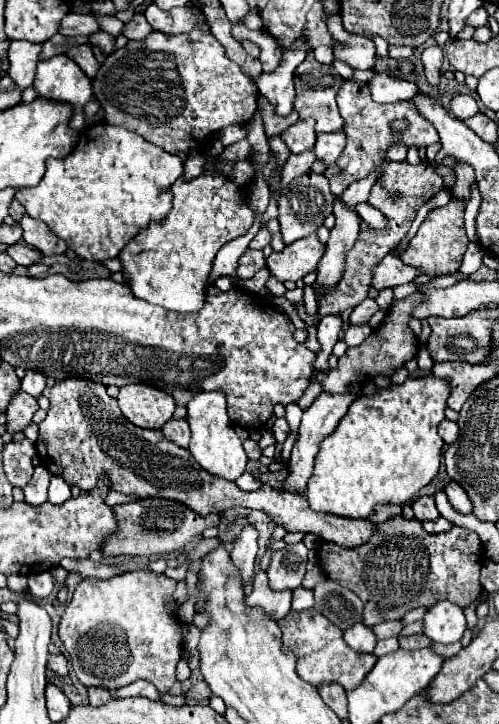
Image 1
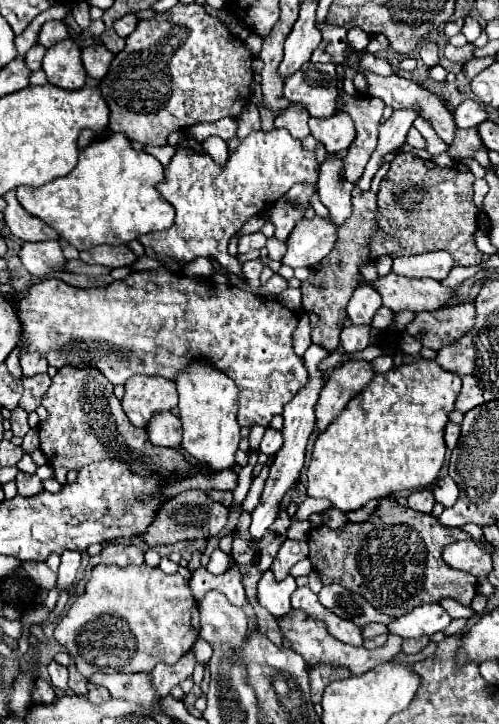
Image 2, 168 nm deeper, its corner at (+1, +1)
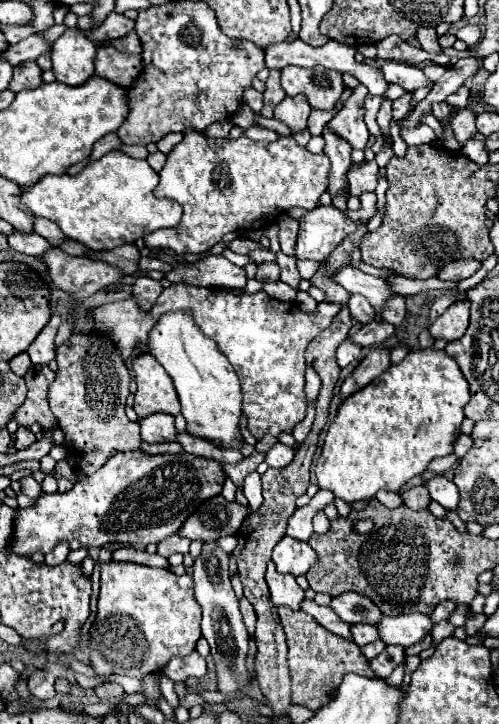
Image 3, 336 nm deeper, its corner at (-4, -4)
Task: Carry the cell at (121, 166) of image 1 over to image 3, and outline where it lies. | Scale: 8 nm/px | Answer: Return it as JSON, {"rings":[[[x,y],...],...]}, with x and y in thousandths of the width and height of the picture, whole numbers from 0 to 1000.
{"rings":[[[220,209],[204,220],[176,225],[156,242],[88,244],[48,264],[44,280],[72,300],[108,305],[140,330],[188,347],[208,347],[361,308],[365,286],[341,275],[313,275],[313,256],[317,239],[293,220],[269,220],[248,209]]]}

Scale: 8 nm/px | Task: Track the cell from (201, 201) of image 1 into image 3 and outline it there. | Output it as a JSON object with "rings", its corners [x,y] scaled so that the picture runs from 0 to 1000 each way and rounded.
{"rings":[[[369,181],[365,198],[357,198],[341,211],[329,233],[321,236],[321,253],[309,261],[313,272],[337,272],[365,283],[365,305],[345,316],[321,316],[289,327],[301,344],[341,344],[353,352],[373,349],[413,349],[429,341],[453,322],[493,319],[493,316],[533,316],[565,294],[605,286],[613,291],[637,283],[637,272],[657,258],[661,222],[653,214],[629,214],[613,203],[601,203],[589,189],[557,189],[553,195],[505,195],[497,189],[481,192],[417,192],[397,181]]]}

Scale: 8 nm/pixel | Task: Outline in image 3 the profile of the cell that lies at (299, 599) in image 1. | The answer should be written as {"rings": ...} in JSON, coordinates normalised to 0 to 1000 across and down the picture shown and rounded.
{"rings":[[[609,827],[605,830],[605,836],[601,836],[601,841],[609,844],[609,847],[621,847],[649,869],[657,869],[661,874],[669,874],[669,877],[677,877],[677,880],[689,880],[689,883],[705,883],[705,874],[701,874],[701,863],[697,860],[689,860],[661,838],[641,838],[641,836],[633,836],[633,830],[625,830],[625,827]]]}

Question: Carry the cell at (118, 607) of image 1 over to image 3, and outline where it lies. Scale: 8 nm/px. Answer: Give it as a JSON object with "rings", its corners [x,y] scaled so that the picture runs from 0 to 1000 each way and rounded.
{"rings":[[[204,778],[204,794],[200,794],[200,822],[196,822],[196,847],[192,847],[192,858],[184,863],[180,872],[180,919],[188,924],[188,930],[196,935],[212,935],[212,932],[257,932],[257,935],[277,935],[285,938],[293,930],[321,930],[325,921],[345,910],[345,907],[373,907],[393,896],[397,883],[405,880],[401,874],[401,836],[389,827],[385,819],[385,797],[373,791],[365,797],[357,797],[353,791],[345,791],[341,786],[305,786],[305,783],[289,783],[289,780],[273,780],[273,778]]]}

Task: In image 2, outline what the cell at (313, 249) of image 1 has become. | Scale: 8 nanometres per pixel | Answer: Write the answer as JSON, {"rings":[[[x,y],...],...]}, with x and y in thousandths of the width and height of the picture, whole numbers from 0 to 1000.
{"rings":[[[627,298],[623,304],[603,301],[575,331],[575,351],[563,362],[583,370],[623,370],[667,345],[671,331],[675,312],[663,304],[643,298]]]}

